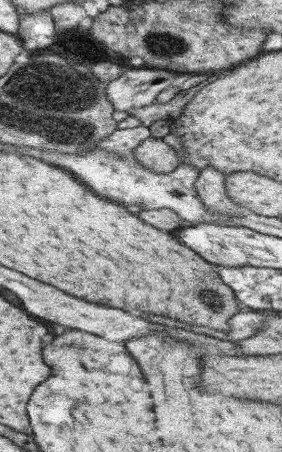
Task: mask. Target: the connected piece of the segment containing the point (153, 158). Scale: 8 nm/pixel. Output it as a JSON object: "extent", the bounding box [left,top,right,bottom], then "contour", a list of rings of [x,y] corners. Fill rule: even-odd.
{"extent":[135,138,181,173],"contour":[[[146,138],[135,149],[140,165],[156,173],[170,173],[181,161],[172,142],[168,139]]]}

